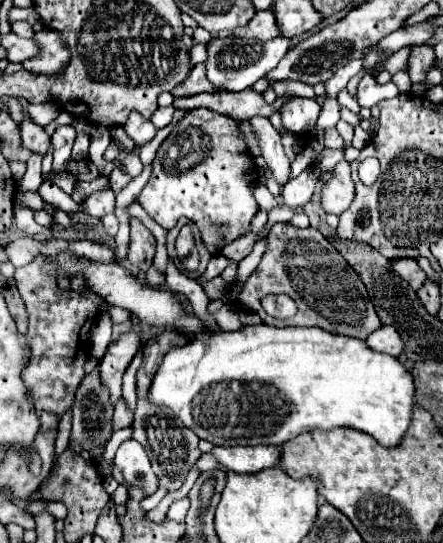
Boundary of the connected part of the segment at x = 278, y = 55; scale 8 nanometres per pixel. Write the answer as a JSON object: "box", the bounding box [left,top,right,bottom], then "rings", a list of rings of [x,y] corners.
{"box":[207,37,291,91],"rings":[[[275,37],[269,41],[247,41],[247,39],[215,39],[207,45],[209,61],[207,61],[207,79],[219,91],[243,91],[251,87],[257,79],[269,73],[289,51],[291,39]]]}

